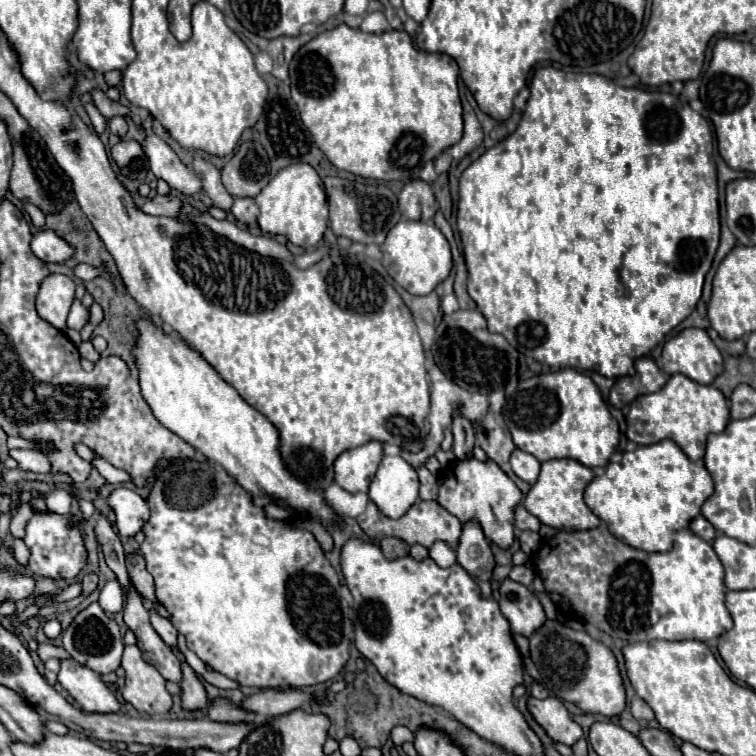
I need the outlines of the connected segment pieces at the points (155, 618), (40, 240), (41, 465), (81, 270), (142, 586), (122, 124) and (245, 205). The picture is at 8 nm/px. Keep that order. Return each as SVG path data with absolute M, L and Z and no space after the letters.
M150 608L150 622L152 622L152 628L158 632L158 636L172 648L176 648L176 636L178 636L178 630L172 626L172 622L168 618L162 618L154 608Z
M42 230L32 238L32 252L44 262L66 262L72 258L74 248L60 238L54 230Z
M10 450L10 456L18 460L22 470L32 470L32 472L50 472L52 464L48 456L40 450Z
M79 264L74 269L74 274L82 280L91 280L103 272L103 267L92 267L86 264Z
M132 554L132 556L126 556L126 566L128 566L128 574L136 586L136 590L150 602L154 604L160 604L156 600L156 590L154 590L154 580L150 576L150 572L146 570L146 564L144 564L144 556L140 554Z
M114 116L114 118L110 118L110 132L114 134L114 136L120 136L120 138L124 138L126 136L126 132L128 132L128 124L126 124L126 120L122 118L122 116Z
M236 198L232 204L232 216L242 222L242 224L256 224L256 216L258 216L258 208L254 204L252 198Z

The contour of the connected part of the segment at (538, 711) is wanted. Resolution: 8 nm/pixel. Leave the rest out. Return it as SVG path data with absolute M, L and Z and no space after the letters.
M554 696L544 698L544 700L528 698L528 710L554 742L574 746L584 734L582 728L572 720L566 706Z

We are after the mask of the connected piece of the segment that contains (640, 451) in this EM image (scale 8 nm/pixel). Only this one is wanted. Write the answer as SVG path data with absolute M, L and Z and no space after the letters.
M662 440L658 444L638 446L634 452L624 452L620 462L610 462L606 466L606 472L602 476L596 476L586 486L584 502L624 544L644 552L668 552L674 544L674 534L682 528L688 528L688 524L700 514L702 504L708 500L708 496L712 496L712 492L712 476L708 474L704 464L688 460L688 456L684 456L684 452L672 440Z

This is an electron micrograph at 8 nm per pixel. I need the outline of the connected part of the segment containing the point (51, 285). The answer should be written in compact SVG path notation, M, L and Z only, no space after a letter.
M50 274L42 284L36 296L38 314L48 320L54 328L66 330L66 318L74 302L76 284L62 274Z

